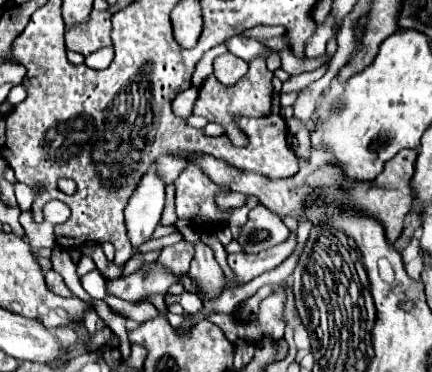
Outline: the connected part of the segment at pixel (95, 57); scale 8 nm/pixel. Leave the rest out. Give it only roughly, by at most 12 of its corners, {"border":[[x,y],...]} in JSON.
{"border":[[112,46],[86,56],[86,66],[104,70],[114,58]]}

